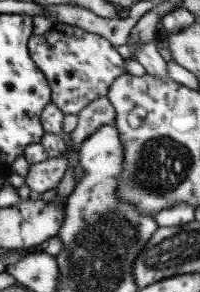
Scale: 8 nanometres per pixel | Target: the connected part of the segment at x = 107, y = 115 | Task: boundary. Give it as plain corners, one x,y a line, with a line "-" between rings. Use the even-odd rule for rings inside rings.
99,98
91,102
84,110
79,112
78,124
71,134
71,146
75,148
75,154
79,152
81,144
87,140
100,126
113,123
115,112
106,98

